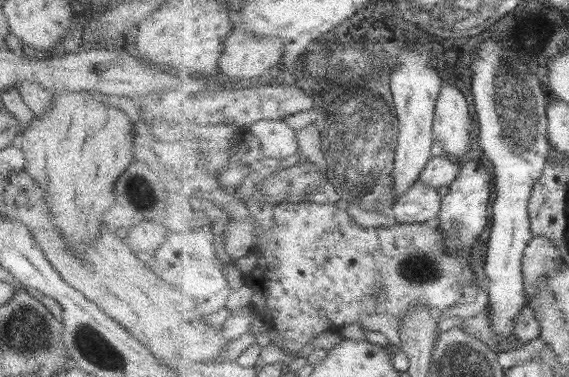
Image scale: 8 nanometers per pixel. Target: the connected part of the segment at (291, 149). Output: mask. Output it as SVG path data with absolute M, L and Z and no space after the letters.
M262 119L252 123L249 131L260 141L263 153L273 159L299 154L296 131L283 119Z

